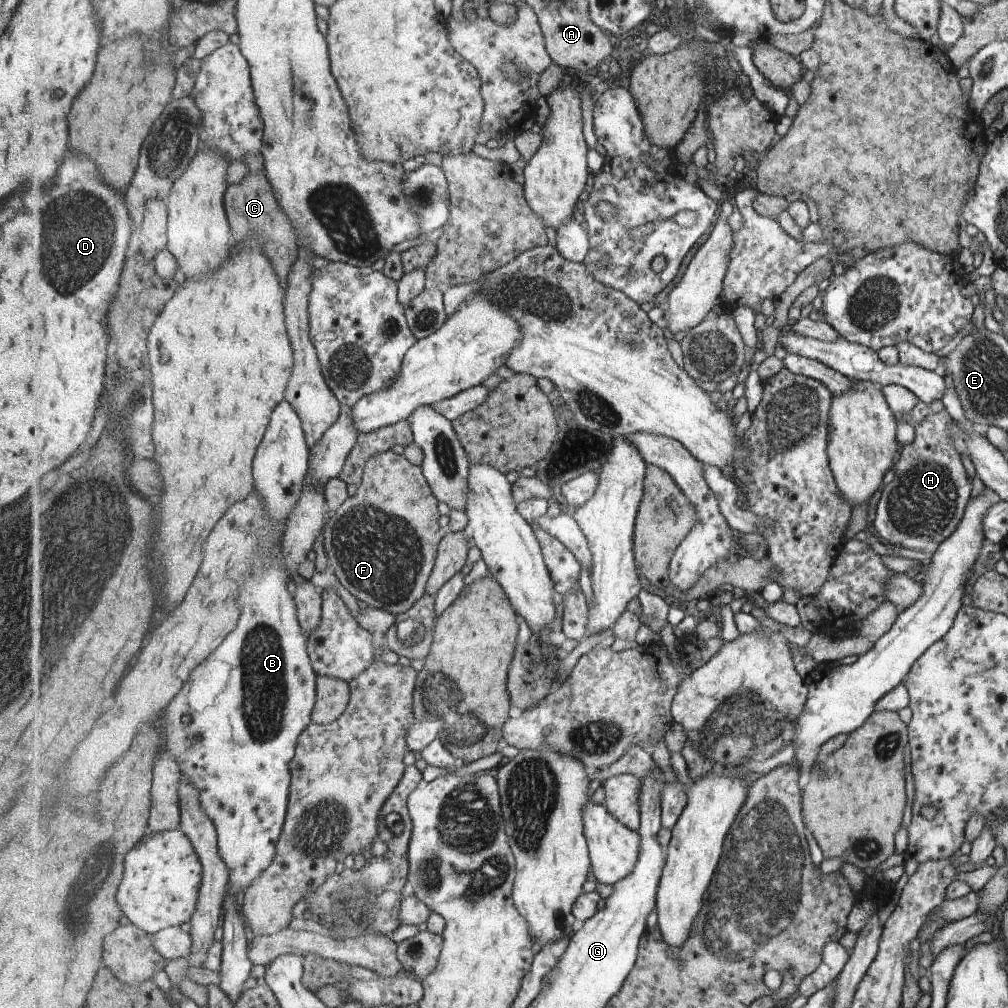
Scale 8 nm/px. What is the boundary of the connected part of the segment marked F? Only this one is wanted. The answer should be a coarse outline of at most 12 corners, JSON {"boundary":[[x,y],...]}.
{"boundary":[[391,451],[326,521],[340,584],[406,613],[450,532],[422,465]]}

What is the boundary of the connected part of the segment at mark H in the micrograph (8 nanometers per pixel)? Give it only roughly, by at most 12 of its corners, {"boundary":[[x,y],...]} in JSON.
{"boundary":[[945,409],[915,424],[883,485],[873,535],[933,553],[972,479]]}

